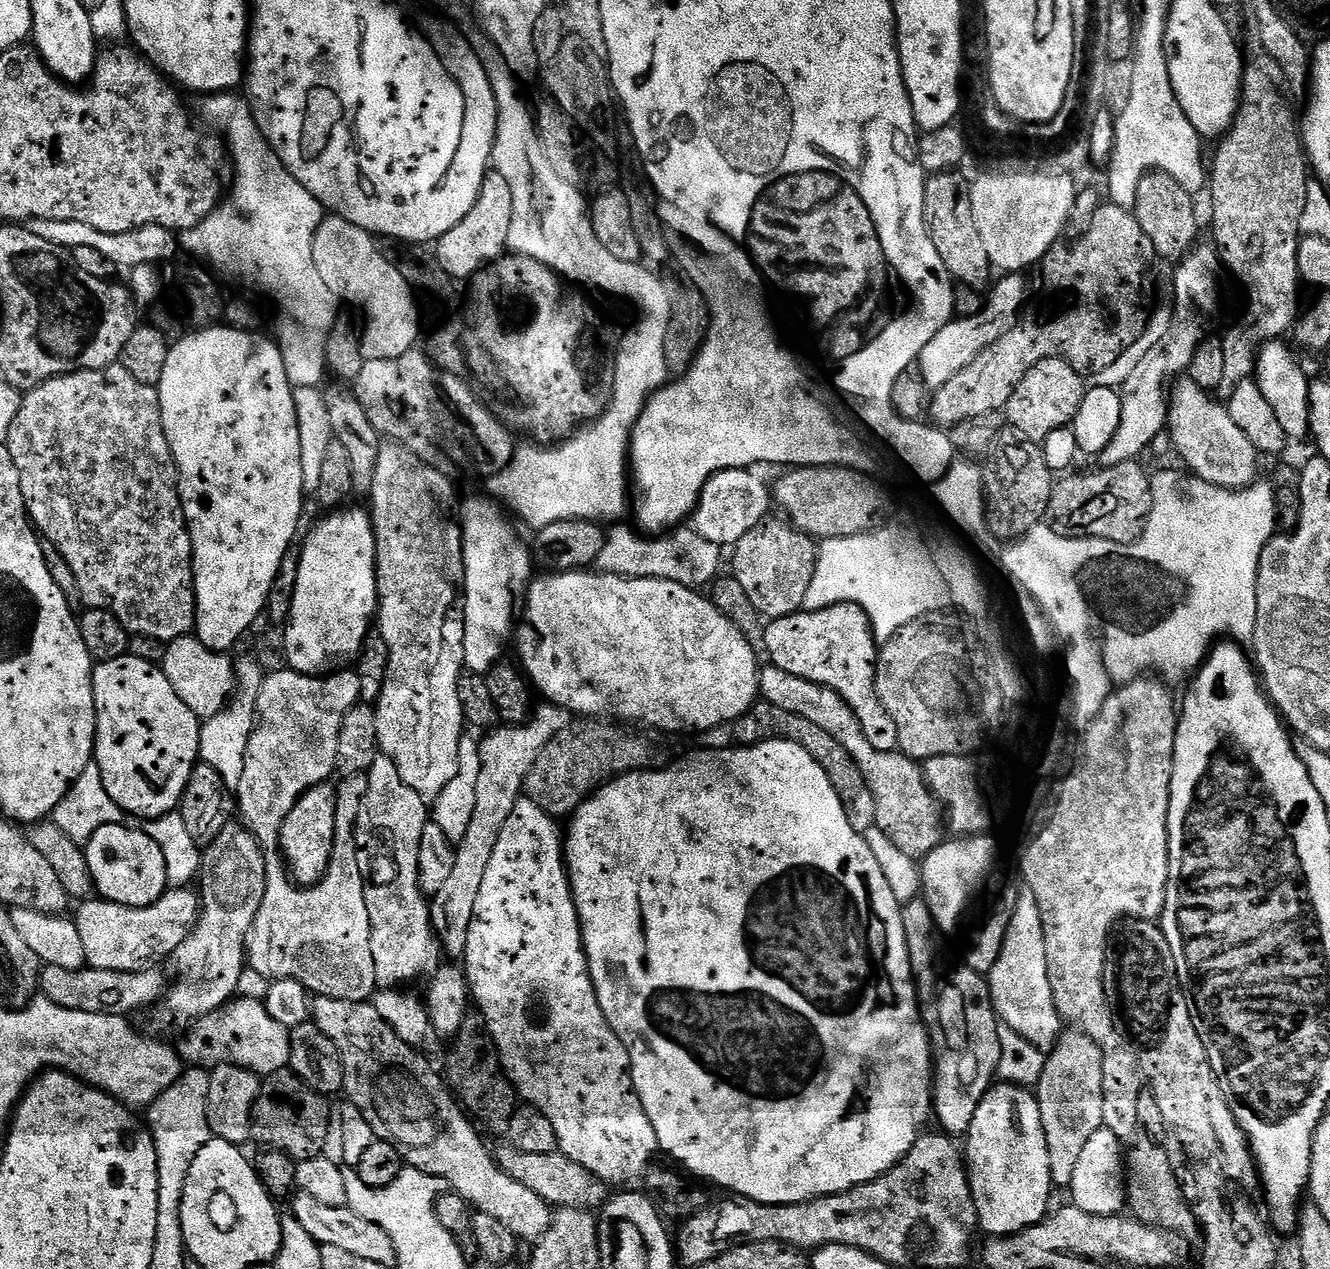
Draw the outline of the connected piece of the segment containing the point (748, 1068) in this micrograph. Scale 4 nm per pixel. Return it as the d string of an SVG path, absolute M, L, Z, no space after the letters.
M771 740L761 744L723 748L720 752L695 751L689 756L682 757L677 764L676 761L669 763L667 768L627 772L625 776L620 776L609 784L603 784L570 817L572 825L566 828L568 880L572 883L572 897L580 915L580 929L584 935L588 969L592 975L594 990L598 994L598 1006L602 1006L606 1022L610 1022L614 1034L618 1034L618 1038L628 1048L632 1085L642 1102L642 1110L646 1110L646 1118L650 1118L650 1126L654 1126L656 1143L661 1153L669 1152L677 1160L675 1163L685 1164L680 1166L687 1169L693 1177L701 1181L709 1180L720 1188L729 1188L727 1191L737 1196L749 1196L759 1204L797 1204L819 1196L845 1192L854 1186L878 1178L883 1172L895 1166L925 1131L924 1123L927 1122L928 1116L930 1120L934 1112L932 1106L934 1049L916 995L916 979L912 976L912 963L906 946L906 930L902 928L902 906L898 898L894 898L894 890L890 890L886 874L882 874L882 866L878 866L874 854L870 854L867 839L856 832L854 826L850 826L844 804L838 798L830 778L826 778L826 770L822 770L822 766L818 766L818 762L814 762L814 758L806 750L802 750L802 746L789 740Z

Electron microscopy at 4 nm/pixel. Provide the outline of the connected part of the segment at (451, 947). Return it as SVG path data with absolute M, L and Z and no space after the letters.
M544 702L533 711L527 721L519 726L497 726L487 733L485 740L479 741L482 770L478 774L478 803L474 806L474 814L470 827L466 830L466 838L462 838L456 845L456 861L447 882L438 890L438 894L430 897L428 909L432 919L432 930L441 949L456 958L463 957L466 950L466 938L470 938L470 922L474 918L474 906L478 903L478 894L482 890L482 881L486 869L490 867L490 858L494 854L494 846L502 835L502 826L506 826L506 818L510 818L510 810L514 810L514 802L522 799L524 783L538 758L542 754L550 734L561 732L570 723L570 713L567 708L560 708L557 704Z

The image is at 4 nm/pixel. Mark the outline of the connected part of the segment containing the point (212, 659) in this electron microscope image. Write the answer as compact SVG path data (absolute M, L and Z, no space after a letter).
M195 635L183 636L177 640L167 641L164 649L163 669L166 678L170 678L170 686L174 686L174 694L190 706L190 710L200 719L206 721L214 718L232 699L237 687L236 664L231 655L210 650Z

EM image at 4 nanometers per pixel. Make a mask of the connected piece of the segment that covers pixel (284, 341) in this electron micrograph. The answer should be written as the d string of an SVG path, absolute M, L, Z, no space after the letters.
M231 91L217 92L201 99L204 101L200 104L199 119L222 137L230 153L230 168L234 175L230 180L230 191L220 207L215 208L201 224L183 233L182 248L200 260L209 260L217 273L225 272L226 275L257 288L262 295L269 296L276 303L280 321L276 324L274 336L280 346L282 362L286 362L286 374L293 389L320 388L325 383L324 376L326 377L327 342L338 324L338 299L330 292L326 283L322 282L312 257L314 234L326 219L326 209L323 204L318 203L314 194L310 194L310 190L306 190L306 186L302 186L302 182L298 182L298 178L294 178L294 174L290 174L290 170L286 170L270 142L266 142L247 99L243 95L236 95L240 94L233 94Z

